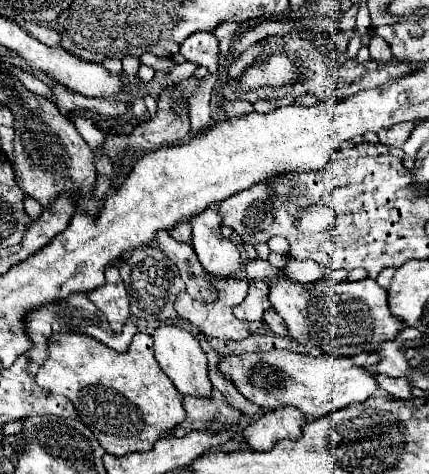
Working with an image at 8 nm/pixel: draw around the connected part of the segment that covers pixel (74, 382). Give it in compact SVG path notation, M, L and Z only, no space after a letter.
M60 331L58 335L54 335L54 349L50 351L46 363L38 369L34 381L50 393L60 393L68 397L72 405L76 407L84 425L98 437L100 445L112 455L150 451L156 439L160 439L160 435L166 435L168 429L176 427L178 423L186 419L186 411L182 407L178 389L156 363L154 339L146 333L136 333L130 349L124 353L118 353L106 345L100 345L90 335L82 335L74 331Z

